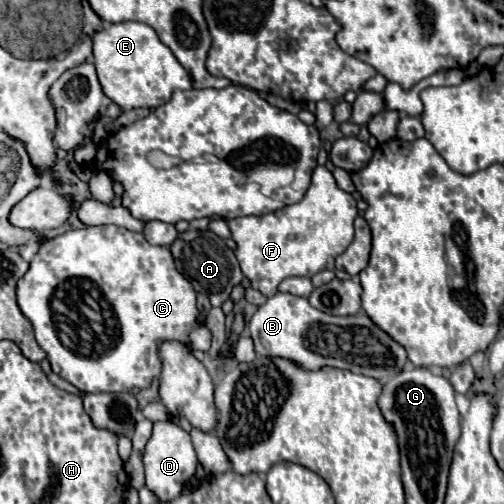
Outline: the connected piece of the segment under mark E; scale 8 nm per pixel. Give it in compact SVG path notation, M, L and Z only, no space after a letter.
M140 21L104 23L104 29L94 33L94 65L104 93L122 109L160 107L168 103L176 89L192 89L192 79L178 63L174 53L158 39L156 31Z

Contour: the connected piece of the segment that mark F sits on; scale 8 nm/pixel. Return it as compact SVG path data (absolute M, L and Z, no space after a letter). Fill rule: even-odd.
M316 167L312 173L312 185L306 191L304 199L294 205L286 205L274 213L260 215L260 217L236 217L228 221L228 227L232 231L232 239L236 241L234 255L240 263L242 273L250 279L252 289L258 289L264 297L272 297L278 293L280 281L300 275L300 277L312 277L318 271L334 269L334 259L352 243L354 239L354 219L358 215L356 201L350 193L338 189L332 173L326 167Z

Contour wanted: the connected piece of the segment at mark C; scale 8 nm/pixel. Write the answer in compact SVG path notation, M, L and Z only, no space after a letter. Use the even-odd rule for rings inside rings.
M98 225L98 227L84 227L84 229L74 229L74 231L66 231L62 235L56 235L52 239L46 239L40 243L38 253L34 255L34 259L30 261L30 269L26 271L24 277L20 277L18 287L16 287L16 299L18 299L18 307L24 313L24 317L32 323L34 333L36 333L36 341L38 345L46 351L48 361L52 365L52 371L56 375L60 375L62 379L70 381L74 387L78 387L82 393L96 393L96 391L132 391L132 389L146 389L150 387L150 383L160 375L162 371L162 359L158 355L158 349L162 343L166 341L180 341L180 343L188 343L188 335L190 331L198 325L200 319L200 311L196 307L196 291L192 287L192 283L188 283L188 279L184 279L184 275L180 275L176 271L172 253L168 247L158 247L158 245L150 245L142 233L134 233L116 225Z

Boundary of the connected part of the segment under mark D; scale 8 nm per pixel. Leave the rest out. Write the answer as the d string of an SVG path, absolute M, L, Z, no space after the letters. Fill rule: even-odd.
M158 421L154 423L154 433L152 439L146 445L144 451L144 467L146 467L146 487L150 491L154 491L162 501L174 501L176 497L182 495L182 489L186 485L186 481L194 475L198 465L190 435L180 429L176 423L172 421Z

